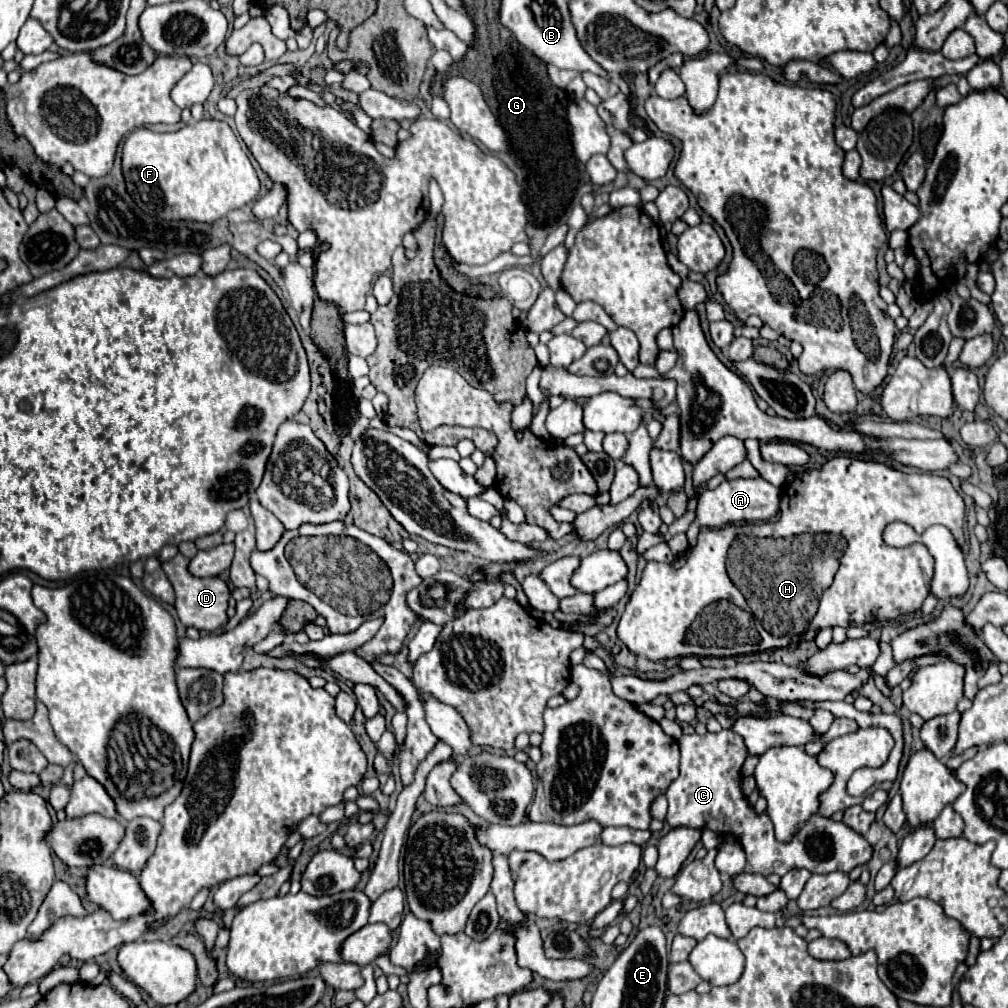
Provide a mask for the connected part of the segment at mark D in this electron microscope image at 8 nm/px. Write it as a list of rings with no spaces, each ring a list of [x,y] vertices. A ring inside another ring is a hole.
[[[176,554],[170,562],[164,562],[162,568],[168,576],[168,580],[174,586],[176,592],[176,612],[178,618],[184,626],[194,626],[196,630],[204,630],[204,632],[216,632],[218,628],[222,628],[228,622],[226,610],[228,610],[228,598],[230,598],[230,590],[226,586],[224,580],[220,578],[196,578],[188,572],[188,558],[182,554]]]

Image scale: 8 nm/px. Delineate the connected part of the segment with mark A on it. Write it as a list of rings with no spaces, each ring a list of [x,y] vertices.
[[[736,478],[726,480],[714,490],[704,490],[698,500],[696,522],[708,528],[720,528],[734,522],[756,522],[756,520],[770,520],[780,510],[780,488],[772,486],[764,478]]]

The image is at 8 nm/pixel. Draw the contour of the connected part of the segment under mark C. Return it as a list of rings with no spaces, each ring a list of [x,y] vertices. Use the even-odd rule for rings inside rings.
[[[722,730],[720,734],[690,734],[690,736],[682,736],[678,740],[680,744],[680,776],[668,786],[666,790],[666,798],[668,798],[668,816],[666,820],[670,822],[670,826],[690,826],[690,828],[698,828],[698,830],[714,830],[716,834],[732,834],[740,838],[740,844],[746,852],[748,864],[746,864],[746,872],[758,872],[762,876],[768,874],[778,874],[784,876],[790,870],[796,868],[806,868],[812,874],[830,874],[830,872],[850,872],[854,866],[862,866],[870,860],[872,856],[872,846],[852,828],[848,828],[844,822],[834,822],[832,818],[824,818],[820,814],[812,816],[810,822],[796,834],[796,838],[790,844],[782,844],[774,838],[774,828],[772,822],[768,818],[768,814],[764,812],[762,816],[758,816],[754,812],[754,808],[748,806],[746,796],[742,794],[742,764],[748,756],[746,746],[742,736],[738,736],[732,730]]]

